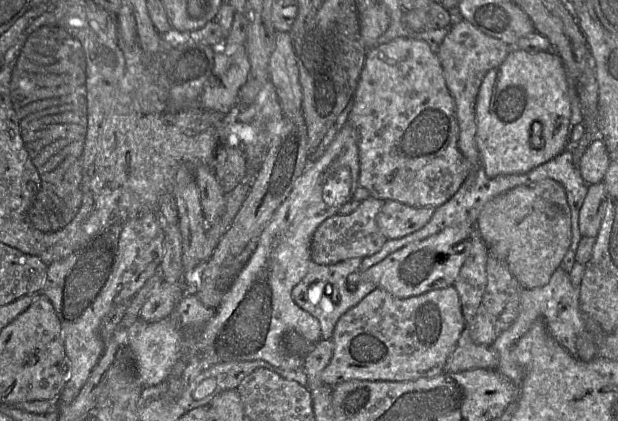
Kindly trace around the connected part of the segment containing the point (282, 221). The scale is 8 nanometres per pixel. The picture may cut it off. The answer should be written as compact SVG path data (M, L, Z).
M349 123L339 130L323 155L309 164L296 180L288 197L275 211L259 237L257 247L250 260L238 274L230 290L215 313L202 326L199 333L187 341L182 336L182 327L174 313L159 321L147 322L138 319L125 329L125 347L129 347L134 358L136 374L144 388L159 385L171 377L196 377L206 368L224 362L264 360L282 369L300 369L304 359L290 354L283 343L284 335L295 330L309 342L321 340L319 320L300 308L292 297L292 289L303 279L310 267L312 237L318 226L338 213L341 206L353 198L359 184L358 132Z

